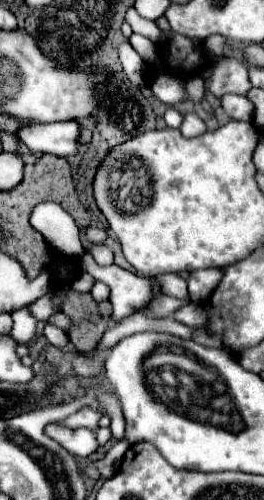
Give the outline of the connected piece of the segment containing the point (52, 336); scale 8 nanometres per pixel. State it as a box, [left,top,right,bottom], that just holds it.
[44,324,68,348]

